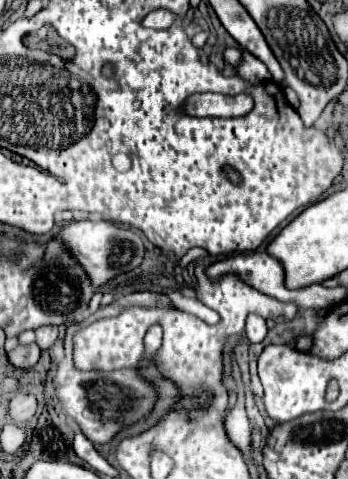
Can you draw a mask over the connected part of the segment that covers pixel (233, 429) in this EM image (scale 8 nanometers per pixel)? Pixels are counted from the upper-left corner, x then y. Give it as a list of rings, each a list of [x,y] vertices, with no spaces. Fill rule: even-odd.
[[[243,392],[239,394],[237,406],[233,410],[229,410],[229,414],[225,416],[225,428],[227,428],[227,434],[233,440],[233,444],[237,444],[237,448],[243,452],[243,456],[247,460],[251,460],[251,424],[245,414]]]

